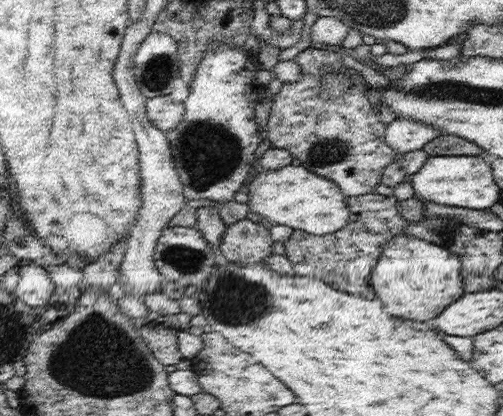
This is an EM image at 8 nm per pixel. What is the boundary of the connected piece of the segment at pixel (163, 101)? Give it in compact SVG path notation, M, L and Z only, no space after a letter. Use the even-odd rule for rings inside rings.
M170 94L147 99L145 109L145 117L158 130L165 132L173 129L185 113L183 102L174 101Z

